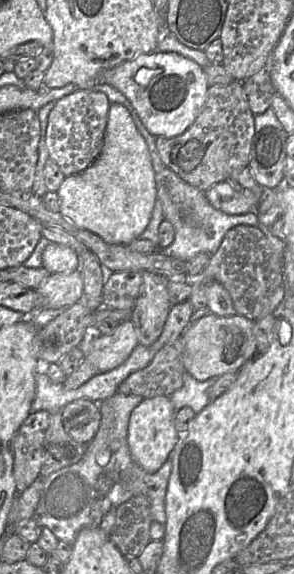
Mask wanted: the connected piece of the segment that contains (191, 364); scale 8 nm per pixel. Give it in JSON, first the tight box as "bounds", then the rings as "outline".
{"bounds":[182,313,257,381],"outline":[[[211,313],[190,323],[182,335],[183,364],[186,372],[200,381],[238,372],[257,354],[254,322],[238,314],[221,317]]]}

